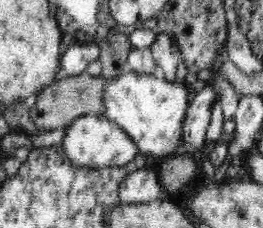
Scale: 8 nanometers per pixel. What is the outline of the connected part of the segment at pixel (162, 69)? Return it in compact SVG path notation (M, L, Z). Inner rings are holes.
M170 30L161 31L149 46L153 52L155 70L168 82L175 81L177 66L181 61L181 46L170 34Z

